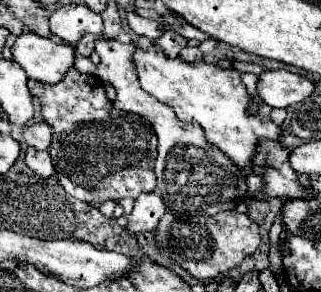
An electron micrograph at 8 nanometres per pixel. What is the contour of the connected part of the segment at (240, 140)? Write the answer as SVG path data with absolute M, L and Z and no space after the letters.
M152 44L150 48L136 46L134 52L134 66L138 72L138 82L144 92L160 100L162 104L170 106L178 120L182 122L196 122L204 128L204 134L210 144L220 148L234 164L246 174L248 190L252 196L260 194L262 190L262 178L254 174L250 158L254 158L256 142L258 138L270 138L278 140L280 126L276 126L270 120L270 106L262 104L260 116L248 116L246 108L252 102L252 98L246 92L246 86L242 84L242 72L234 68L220 68L216 64L208 64L204 60L200 62L184 62L180 58L166 58L162 48Z

